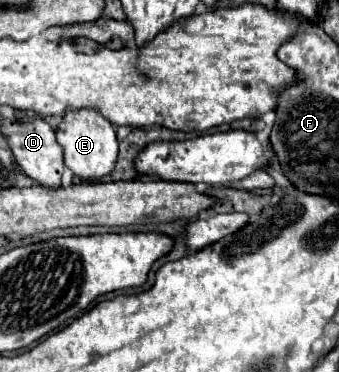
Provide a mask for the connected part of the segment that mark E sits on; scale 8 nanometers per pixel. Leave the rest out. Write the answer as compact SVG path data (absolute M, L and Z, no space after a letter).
M95 110L67 112L57 126L57 142L63 148L65 166L81 180L95 180L115 170L117 164L117 138L113 124Z

